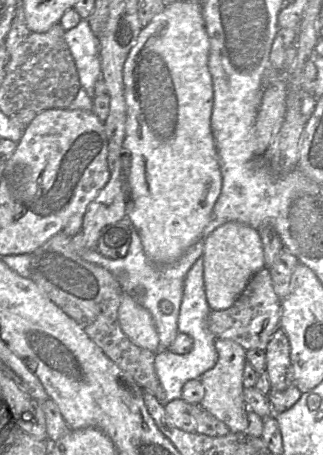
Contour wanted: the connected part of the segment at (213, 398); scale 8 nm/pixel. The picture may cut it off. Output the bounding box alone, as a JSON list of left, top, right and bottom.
[199,339,264,437]

